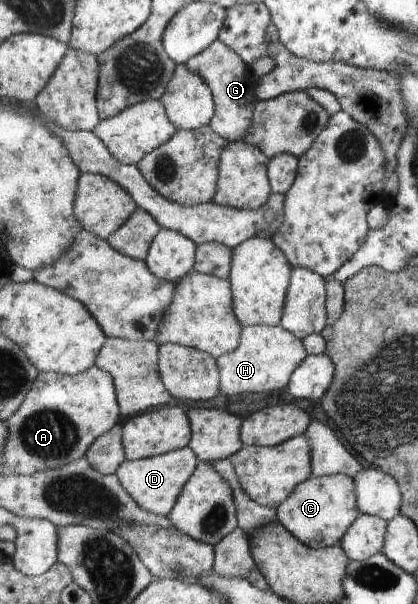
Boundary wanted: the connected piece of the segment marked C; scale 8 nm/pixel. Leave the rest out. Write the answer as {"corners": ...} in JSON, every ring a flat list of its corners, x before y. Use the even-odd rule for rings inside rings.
{"corners":[[349,475,311,477,301,483,292,496,277,508,278,520,283,523,301,542,320,549,334,547,347,534,350,526,362,512,356,497,356,484]]}

